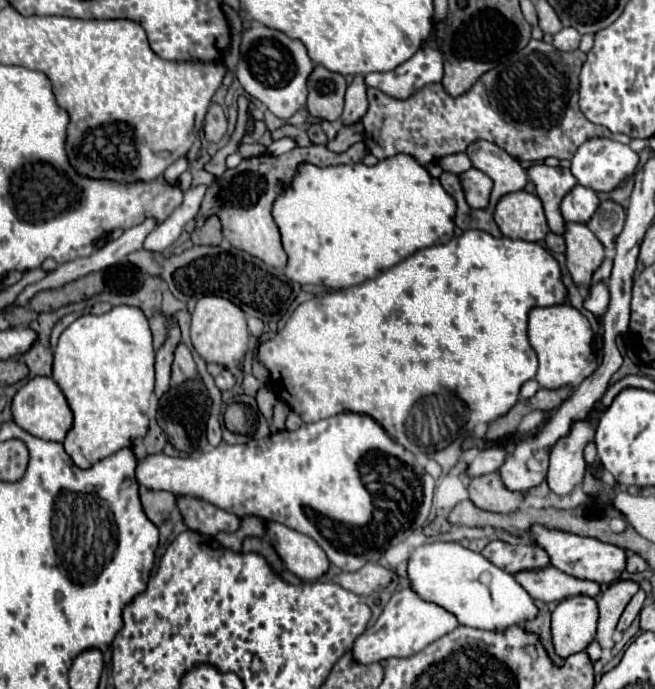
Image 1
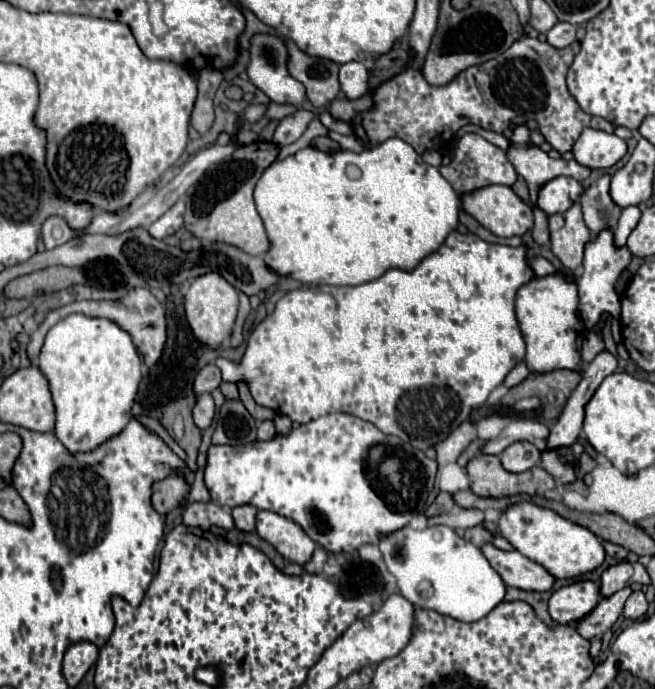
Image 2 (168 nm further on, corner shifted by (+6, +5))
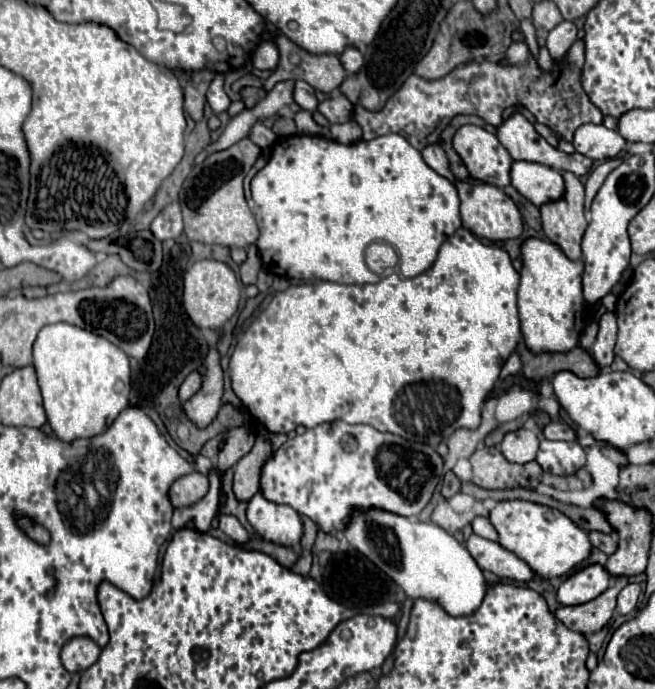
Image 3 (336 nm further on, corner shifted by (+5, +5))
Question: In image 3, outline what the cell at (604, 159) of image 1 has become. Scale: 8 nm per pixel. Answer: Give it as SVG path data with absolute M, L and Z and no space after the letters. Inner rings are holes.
M586 123L574 131L572 145L578 153L582 153L594 161L602 161L602 159L618 157L624 149L626 141L618 131L610 131L604 125Z

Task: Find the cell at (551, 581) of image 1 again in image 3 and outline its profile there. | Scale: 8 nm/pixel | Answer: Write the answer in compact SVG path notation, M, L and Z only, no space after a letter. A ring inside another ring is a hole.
M472 535L466 541L466 549L470 551L472 559L478 563L480 569L488 569L500 579L528 581L534 577L532 569L522 559L518 559L514 553L504 549L500 543Z

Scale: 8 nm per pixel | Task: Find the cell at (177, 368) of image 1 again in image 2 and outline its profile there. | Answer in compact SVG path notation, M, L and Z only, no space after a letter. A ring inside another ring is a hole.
M137 287L137 289L131 289L123 299L119 301L75 301L75 303L69 303L65 307L59 307L55 311L51 311L45 321L39 325L39 329L33 333L31 341L29 341L29 347L27 347L27 353L31 359L37 359L41 347L43 347L43 339L47 335L47 331L57 323L61 321L63 317L71 315L71 313L83 313L83 315L89 315L89 317L105 317L105 319L113 319L119 327L125 327L125 331L129 331L133 335L133 343L137 343L137 349L139 353L143 353L143 361L149 365L149 367L155 367L165 351L165 343L167 343L167 311L165 307L153 297L153 293L149 289L143 289L143 287Z

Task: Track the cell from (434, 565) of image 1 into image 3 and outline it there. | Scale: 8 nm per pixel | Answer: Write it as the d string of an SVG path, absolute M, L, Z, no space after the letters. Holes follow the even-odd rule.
M354 509L344 529L354 549L394 579L410 599L436 599L450 615L472 615L486 593L482 569L464 545L434 523L410 521L384 509Z

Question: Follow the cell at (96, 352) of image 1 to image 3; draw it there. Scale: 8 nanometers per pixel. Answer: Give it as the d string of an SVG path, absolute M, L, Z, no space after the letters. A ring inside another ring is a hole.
M70 323L46 325L34 341L34 367L48 425L60 441L70 443L74 439L100 435L120 411L128 407L128 355L100 335L82 331Z

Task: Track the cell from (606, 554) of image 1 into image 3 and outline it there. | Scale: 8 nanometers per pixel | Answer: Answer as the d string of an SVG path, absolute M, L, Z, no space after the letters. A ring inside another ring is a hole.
M498 501L490 511L490 523L498 531L498 543L528 563L528 567L542 579L552 579L568 573L572 567L580 565L592 549L588 533L584 533L560 511L538 503Z

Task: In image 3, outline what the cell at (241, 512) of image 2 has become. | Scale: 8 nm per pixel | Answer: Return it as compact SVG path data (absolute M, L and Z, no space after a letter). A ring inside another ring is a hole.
M258 435L252 451L242 457L234 467L234 493L236 499L248 501L258 489L260 489L260 473L264 463L268 461L272 449L270 441L262 435Z

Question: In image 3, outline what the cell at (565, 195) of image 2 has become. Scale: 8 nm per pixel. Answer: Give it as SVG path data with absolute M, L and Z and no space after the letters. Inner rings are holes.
M530 161L512 163L510 185L528 201L532 201L536 207L560 199L564 195L562 173L558 169Z

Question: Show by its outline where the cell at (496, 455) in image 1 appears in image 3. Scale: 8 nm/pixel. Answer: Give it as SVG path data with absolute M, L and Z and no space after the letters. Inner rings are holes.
M552 421L550 425L546 425L542 433L546 439L564 439L564 441L576 441L578 439L578 435L572 427L568 427L566 423L558 423L558 421Z

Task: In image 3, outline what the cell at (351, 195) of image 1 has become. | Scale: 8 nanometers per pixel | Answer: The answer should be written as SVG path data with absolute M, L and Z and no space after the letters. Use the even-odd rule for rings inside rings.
M296 133L296 135L286 135L286 137L280 137L274 151L272 151L272 157L270 161L254 175L252 179L252 201L254 201L254 217L258 221L258 229L260 229L260 237L256 241L258 245L258 251L260 251L260 259L262 259L262 265L274 273L274 275L280 275L280 277L288 277L288 279L298 279L298 281L314 281L314 279L322 279L322 281L334 281L334 283L358 283L358 285L364 285L364 283L376 283L378 281L378 275L372 273L366 263L364 263L364 251L370 243L374 241L386 241L382 243L388 243L390 247L394 247L398 251L398 257L400 257L400 271L404 277L414 277L414 275L420 275L422 271L426 271L434 259L436 259L436 253L440 249L440 245L458 229L462 227L460 223L460 213L458 213L458 191L456 187L442 175L438 175L434 169L430 169L420 151L416 151L402 135L396 135L396 133L390 133L390 135L382 135L382 137L376 137L372 141L358 141L358 143L350 143L350 145L342 145L338 141L332 141L332 139L326 139L326 137L320 137L320 135L302 135Z

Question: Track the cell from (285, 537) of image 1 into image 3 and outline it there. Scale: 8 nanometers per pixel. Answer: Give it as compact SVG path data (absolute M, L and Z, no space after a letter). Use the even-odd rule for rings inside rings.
M258 491L246 509L248 523L266 539L278 545L296 547L302 537L302 519L290 505L268 501Z

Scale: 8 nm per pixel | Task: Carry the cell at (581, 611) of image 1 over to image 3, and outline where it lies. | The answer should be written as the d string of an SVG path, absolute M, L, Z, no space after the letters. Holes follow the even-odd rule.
M594 563L576 573L572 573L560 587L558 587L558 601L560 605L578 605L590 599L596 599L604 593L610 585L610 573Z

